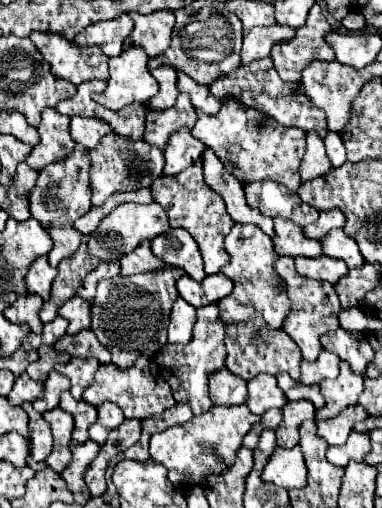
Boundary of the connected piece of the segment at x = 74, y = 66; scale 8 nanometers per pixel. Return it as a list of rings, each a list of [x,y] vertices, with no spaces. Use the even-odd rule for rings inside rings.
[[[31,32],[29,36],[45,60],[51,64],[51,72],[57,78],[81,84],[87,80],[109,80],[109,58],[99,48],[79,48],[65,36]]]

